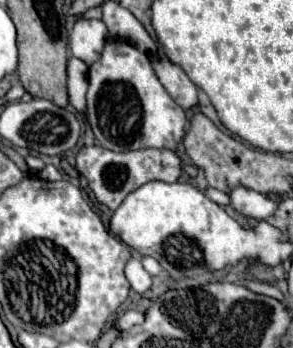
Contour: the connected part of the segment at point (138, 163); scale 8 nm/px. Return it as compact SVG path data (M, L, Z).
M83 146L77 154L77 170L81 176L89 180L89 188L93 190L95 198L105 204L109 210L117 210L119 204L137 190L139 186L163 180L163 182L177 182L183 174L181 158L167 148L143 148L143 150L129 150L129 152L111 152L101 146Z

